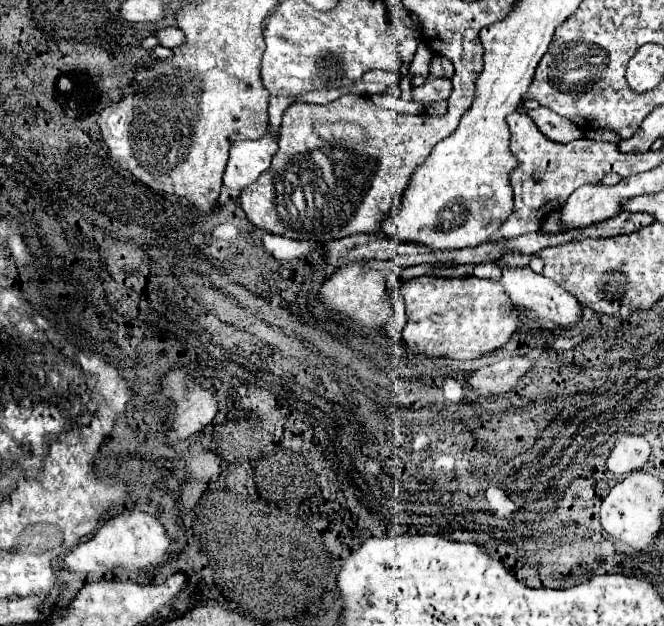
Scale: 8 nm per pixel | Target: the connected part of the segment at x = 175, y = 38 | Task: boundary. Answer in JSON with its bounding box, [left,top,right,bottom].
[152,28,184,48]

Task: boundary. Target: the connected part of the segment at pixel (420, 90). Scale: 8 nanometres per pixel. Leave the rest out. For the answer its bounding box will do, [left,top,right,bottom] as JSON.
[412,78,452,104]

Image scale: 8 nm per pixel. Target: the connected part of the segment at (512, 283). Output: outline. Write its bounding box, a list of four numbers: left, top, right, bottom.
[500,268,582,328]

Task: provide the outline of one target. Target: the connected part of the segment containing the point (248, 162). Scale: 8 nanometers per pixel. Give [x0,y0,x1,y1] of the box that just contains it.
[224,132,276,192]

